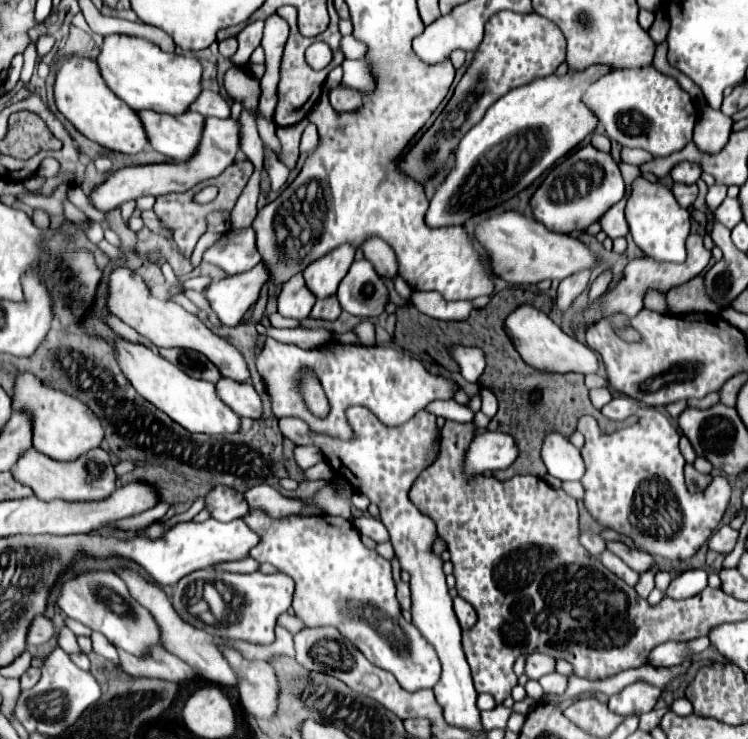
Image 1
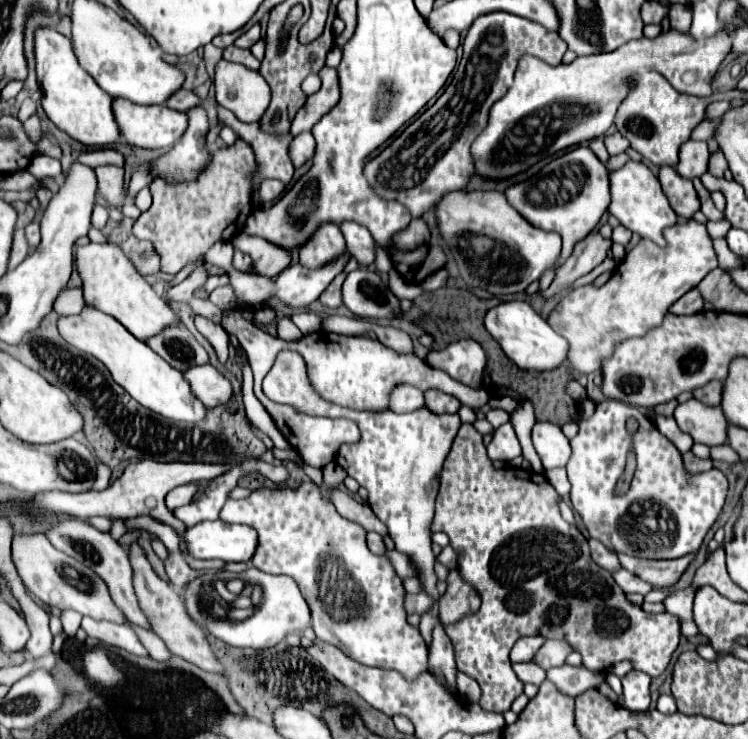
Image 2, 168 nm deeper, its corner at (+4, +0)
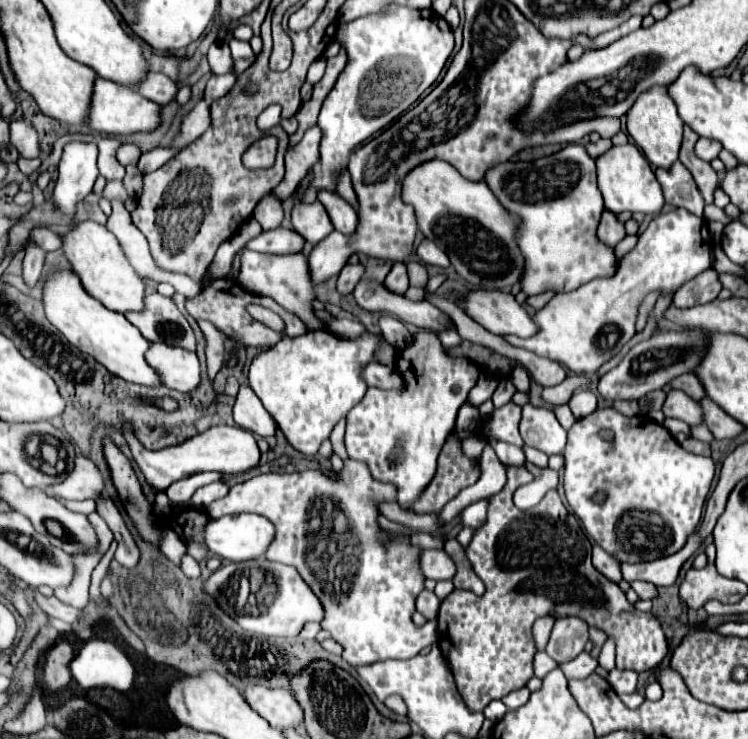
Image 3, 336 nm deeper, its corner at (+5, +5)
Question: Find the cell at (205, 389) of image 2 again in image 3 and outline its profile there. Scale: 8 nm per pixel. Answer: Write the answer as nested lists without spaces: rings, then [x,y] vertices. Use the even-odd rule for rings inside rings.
[[[149,342],[145,354],[147,364],[163,378],[167,388],[189,392],[199,384],[199,358],[195,352],[167,346],[165,342]]]

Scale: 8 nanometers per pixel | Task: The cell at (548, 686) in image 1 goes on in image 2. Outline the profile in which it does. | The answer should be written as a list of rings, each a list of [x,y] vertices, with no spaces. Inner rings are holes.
[[[562,665],[562,667],[548,669],[546,679],[552,681],[564,695],[574,697],[574,695],[580,695],[580,693],[584,693],[588,689],[594,689],[600,683],[604,683],[604,673],[588,671],[586,667]]]

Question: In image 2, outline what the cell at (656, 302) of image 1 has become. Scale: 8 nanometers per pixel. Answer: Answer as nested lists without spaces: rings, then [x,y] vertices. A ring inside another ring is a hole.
[[[696,289],[688,291],[686,295],[682,295],[672,307],[670,307],[670,313],[674,315],[694,315],[694,313],[700,313],[704,307],[704,301],[700,297],[700,293]]]

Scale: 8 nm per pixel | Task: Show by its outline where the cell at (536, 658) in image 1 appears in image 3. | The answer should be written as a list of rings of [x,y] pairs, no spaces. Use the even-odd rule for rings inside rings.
[[[575,616],[559,618],[553,626],[553,632],[551,632],[545,652],[557,664],[573,660],[577,654],[583,652],[587,640],[589,640],[587,628],[589,626],[585,622],[581,622],[581,618],[575,618]]]

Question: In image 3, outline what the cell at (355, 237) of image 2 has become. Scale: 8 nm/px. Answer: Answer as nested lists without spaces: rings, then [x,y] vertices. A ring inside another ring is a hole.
[[[319,190],[319,202],[325,206],[335,230],[343,234],[353,234],[357,228],[357,212],[353,206],[343,200],[337,192],[331,194],[331,190]]]

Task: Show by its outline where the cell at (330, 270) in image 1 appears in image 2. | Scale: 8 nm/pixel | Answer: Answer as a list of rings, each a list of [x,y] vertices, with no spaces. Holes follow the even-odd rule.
[[[322,225],[300,249],[300,265],[308,269],[324,267],[346,255],[346,241],[338,225]]]

